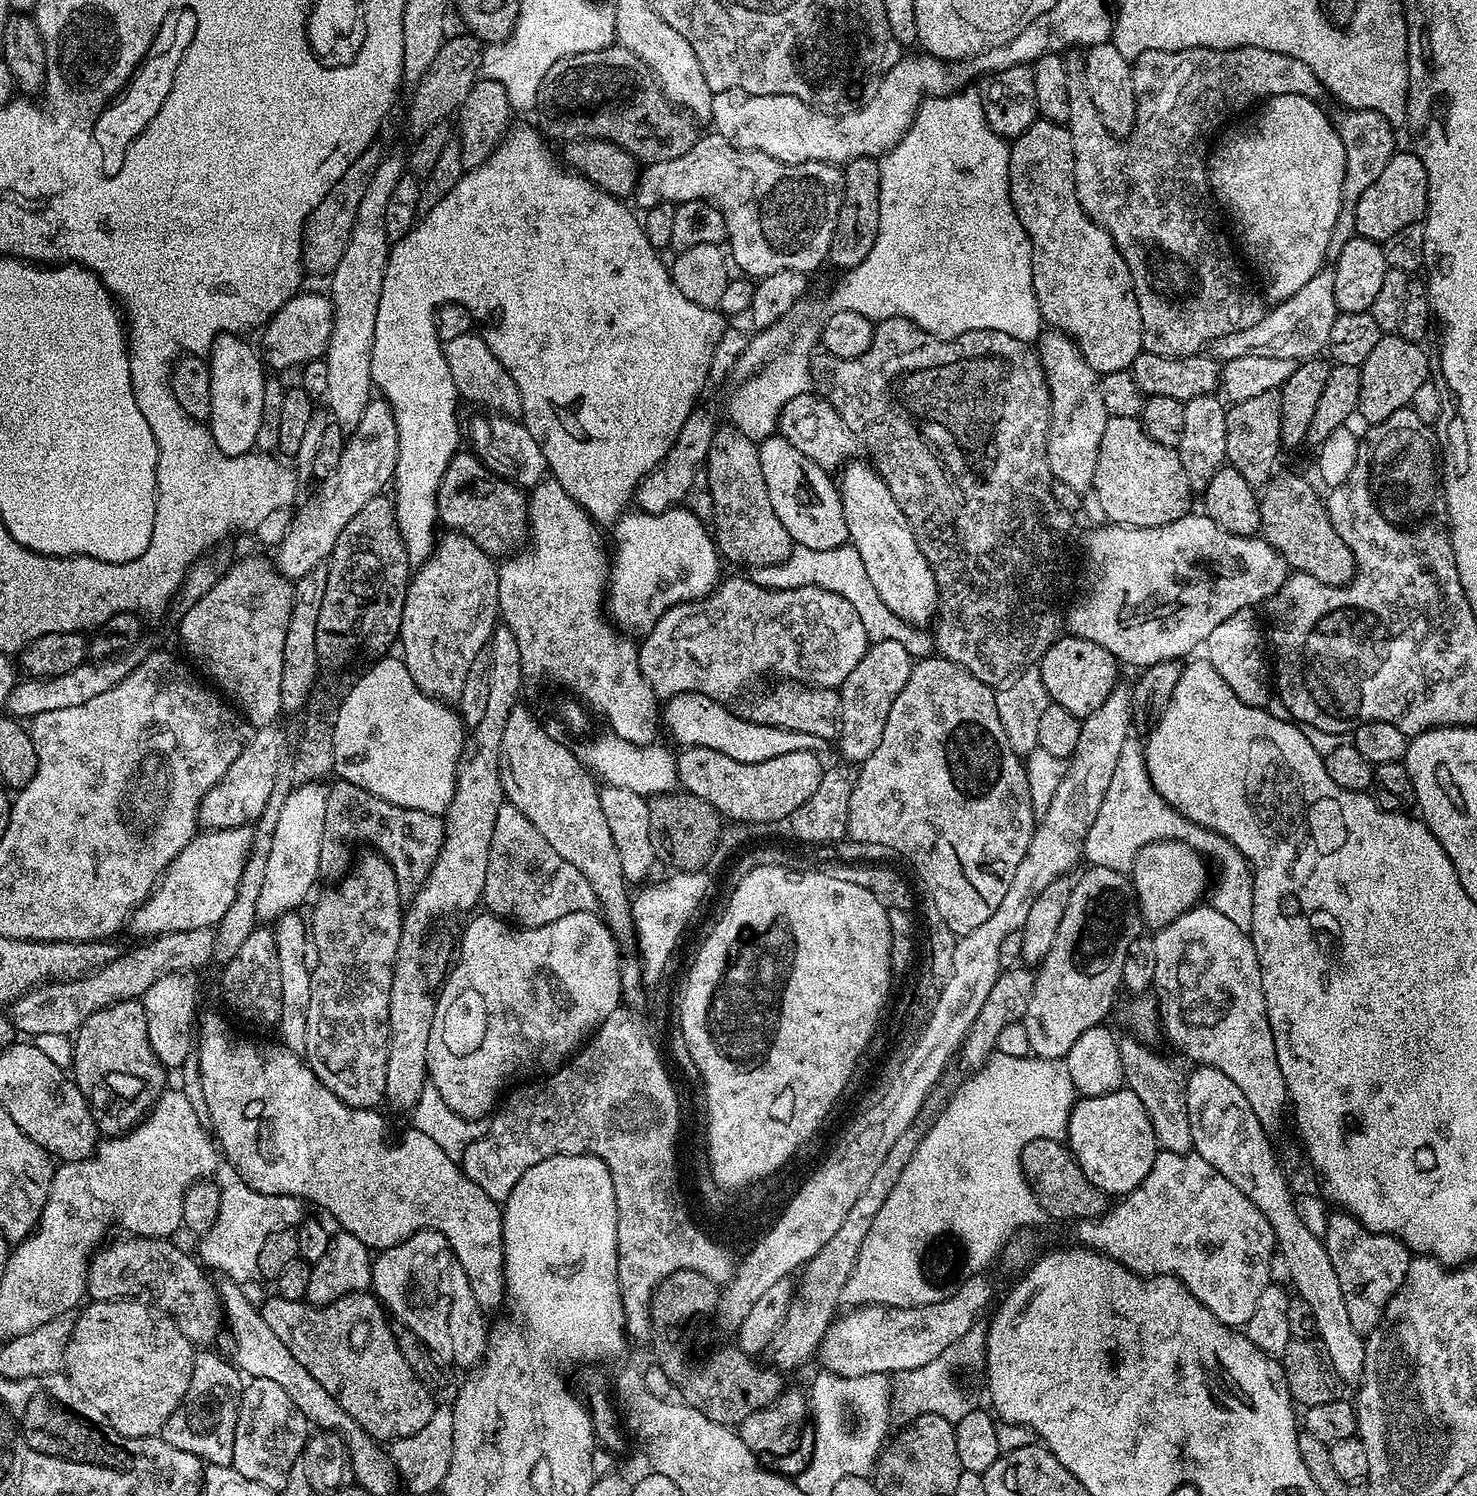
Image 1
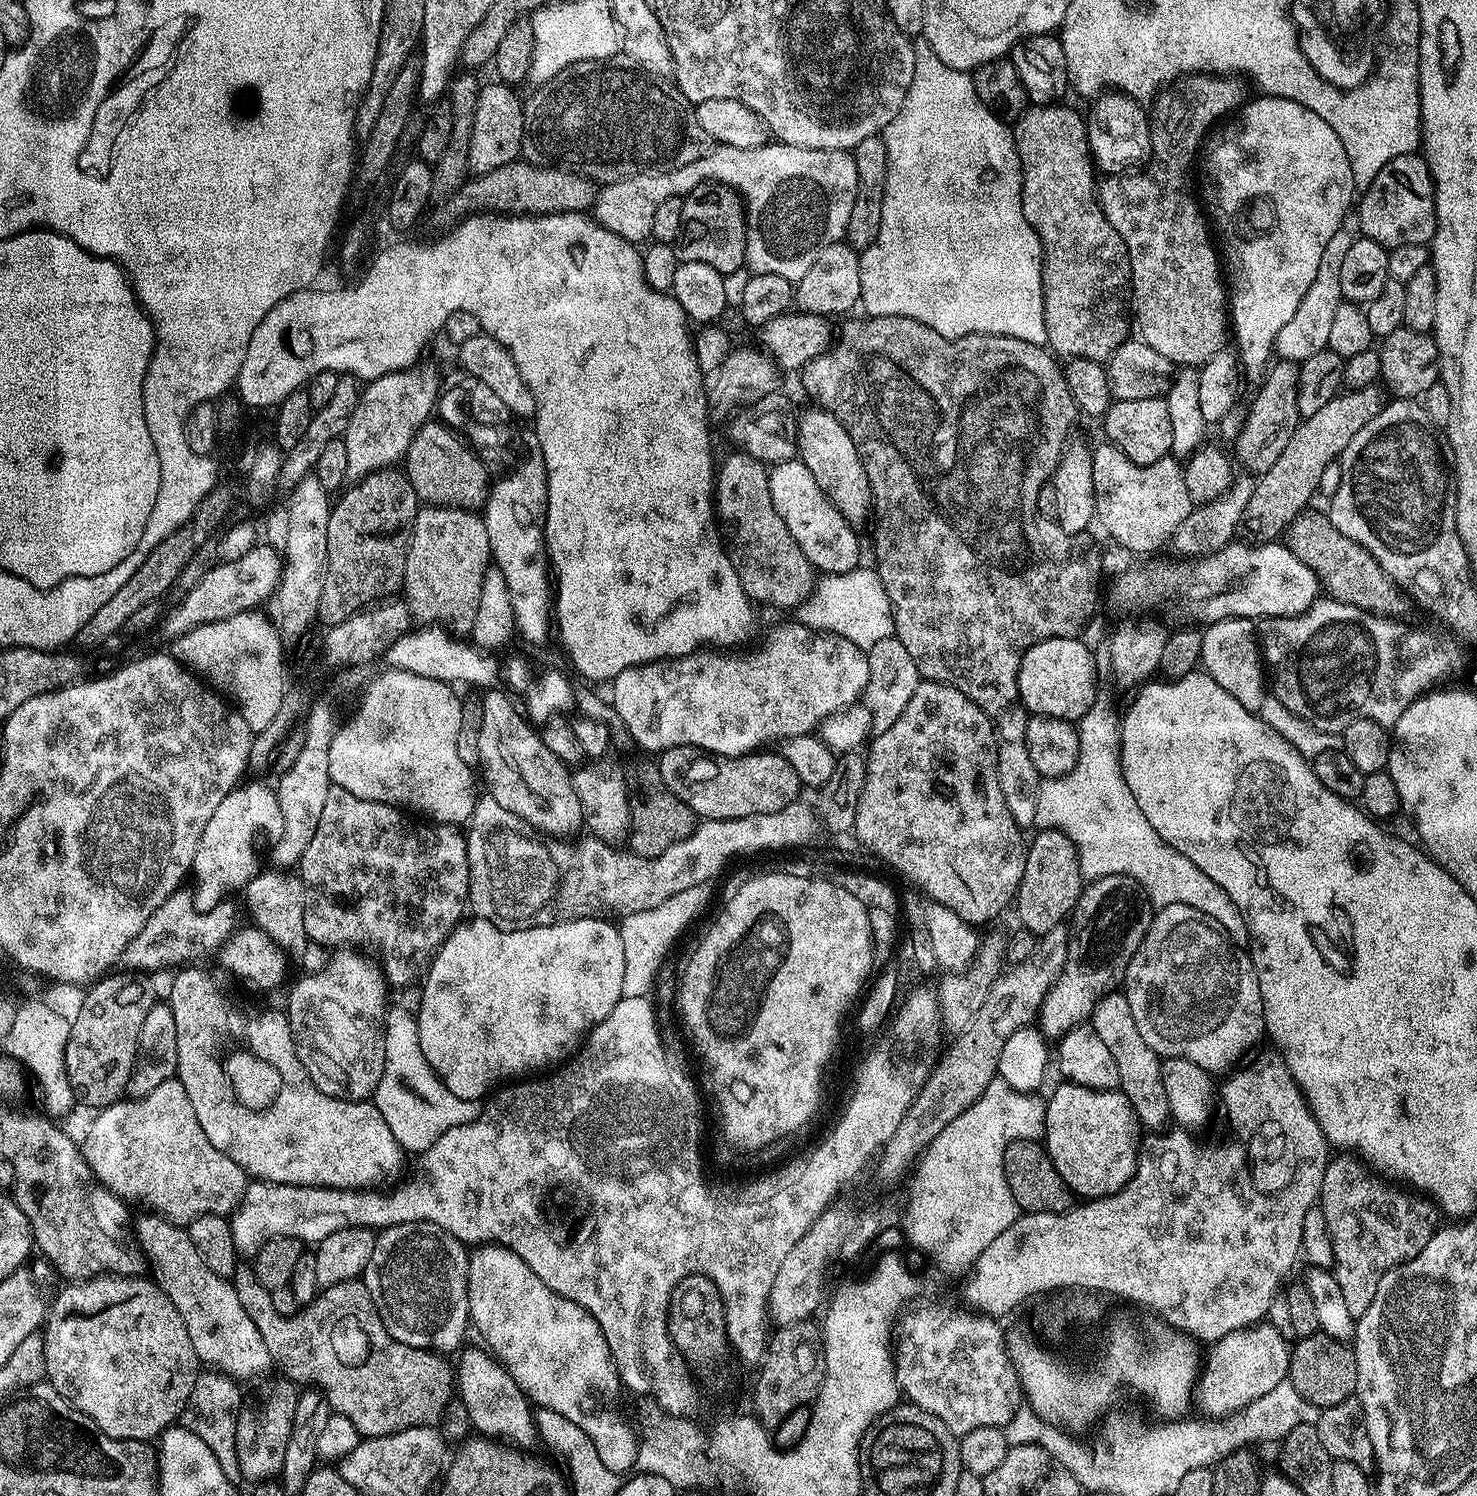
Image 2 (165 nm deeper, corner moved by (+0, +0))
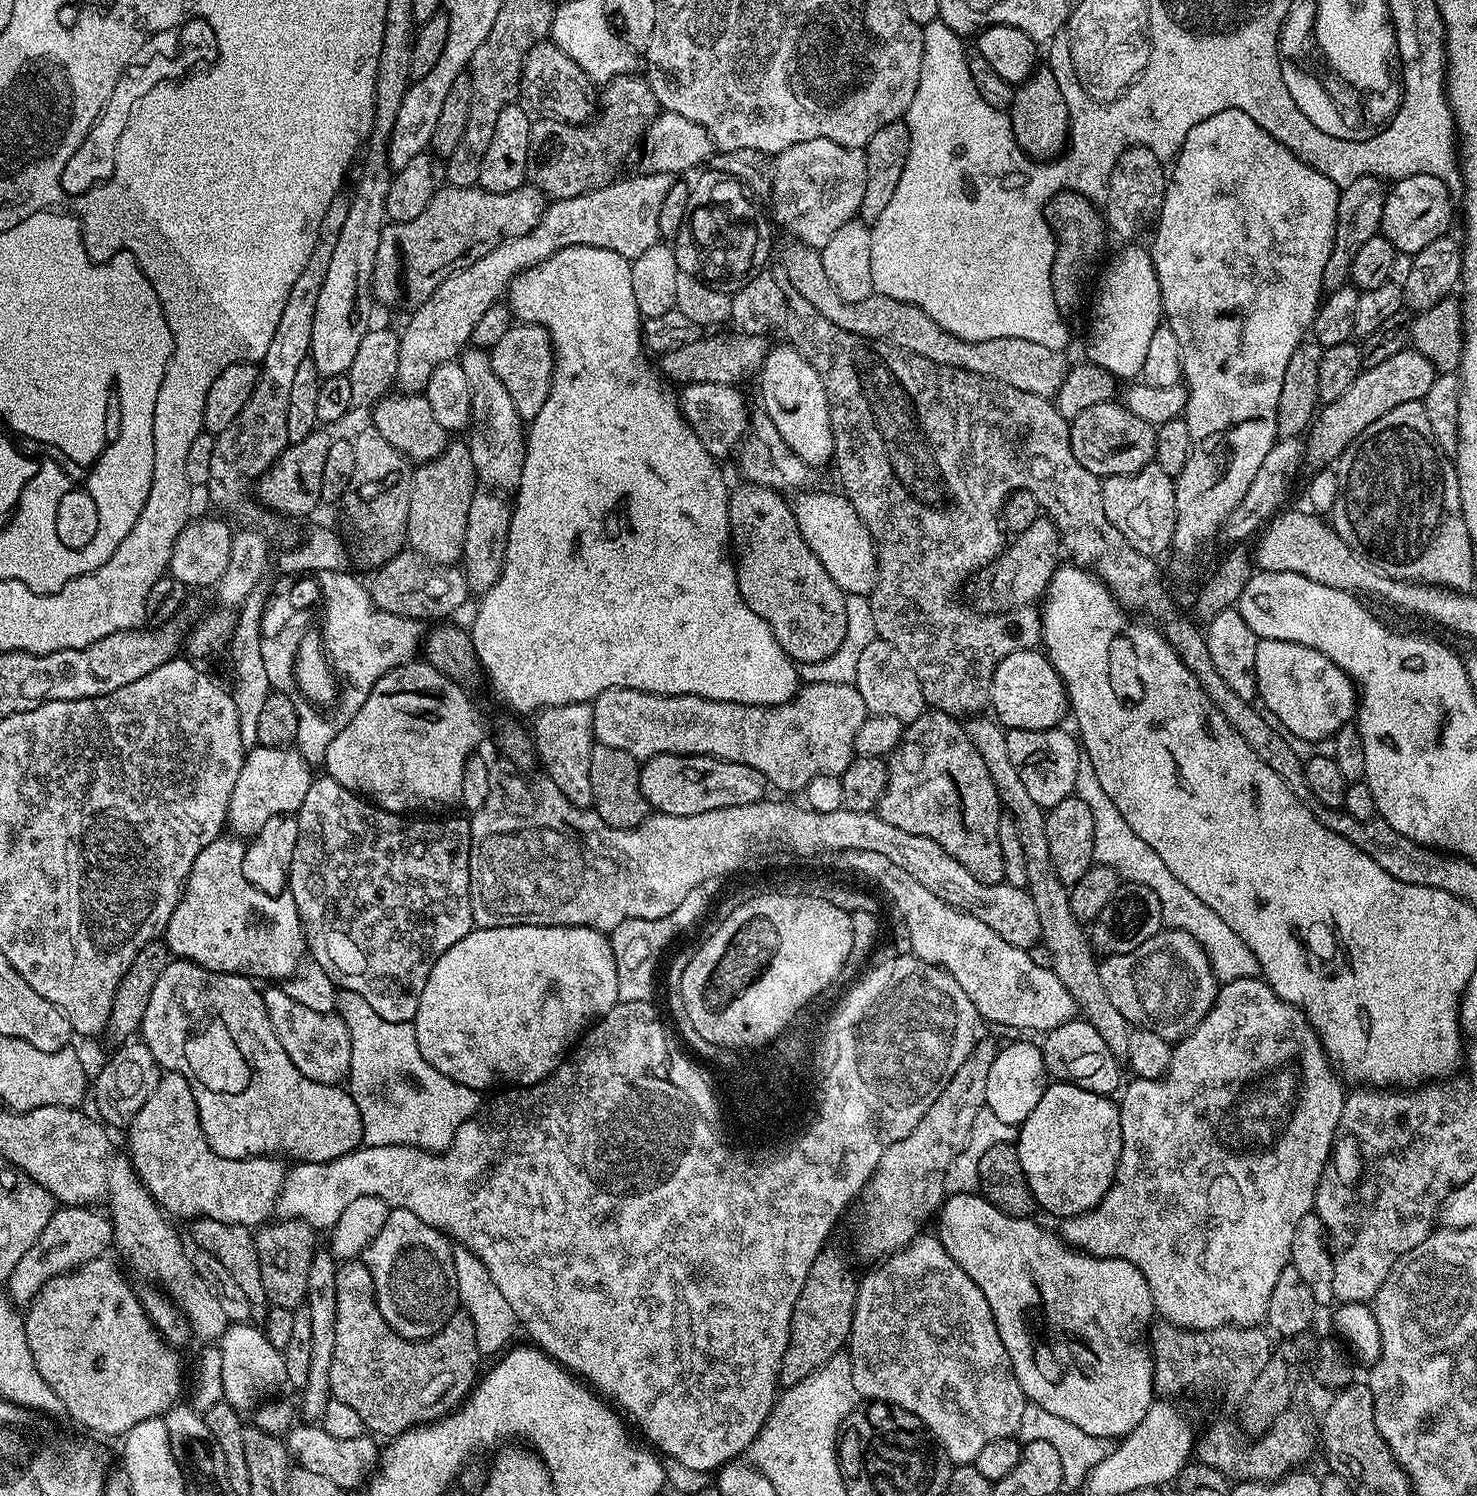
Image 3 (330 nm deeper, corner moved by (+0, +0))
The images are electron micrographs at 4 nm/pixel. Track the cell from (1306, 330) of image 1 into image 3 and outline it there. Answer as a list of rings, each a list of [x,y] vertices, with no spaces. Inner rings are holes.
[[[1363,176],[1342,189],[1338,202],[1336,229],[1334,230],[1334,250],[1330,250],[1330,259],[1326,262],[1326,270],[1322,270],[1324,286],[1328,292],[1343,288],[1349,283],[1354,254],[1358,254],[1358,250],[1362,250],[1362,245],[1370,242],[1370,238],[1374,238],[1380,232],[1382,210],[1386,206],[1387,197],[1388,188],[1385,181],[1378,176]]]

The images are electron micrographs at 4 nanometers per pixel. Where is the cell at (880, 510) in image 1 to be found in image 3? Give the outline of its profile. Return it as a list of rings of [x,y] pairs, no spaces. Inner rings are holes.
[[[787,342],[769,347],[763,366],[758,373],[760,380],[760,400],[763,412],[774,422],[774,430],[790,446],[802,462],[809,466],[824,464],[833,459],[834,438],[830,426],[830,410],[826,390],[822,386],[822,378],[818,378],[818,370],[798,354],[798,350]]]

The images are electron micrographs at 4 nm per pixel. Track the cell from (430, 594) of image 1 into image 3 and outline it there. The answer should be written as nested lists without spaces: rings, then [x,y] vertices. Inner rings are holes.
[[[453,439],[444,447],[444,453],[433,460],[423,461],[410,477],[410,518],[408,519],[407,547],[424,557],[433,566],[452,566],[463,557],[470,500],[478,490],[476,467],[470,458],[470,450],[463,439]]]

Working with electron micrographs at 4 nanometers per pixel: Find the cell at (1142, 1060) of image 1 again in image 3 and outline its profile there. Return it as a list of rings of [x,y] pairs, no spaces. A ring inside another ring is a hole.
[[[976,714],[967,721],[968,737],[970,742],[974,742],[978,754],[982,754],[982,762],[986,762],[990,778],[994,778],[994,786],[998,790],[1001,805],[1007,811],[1008,808],[1012,811],[1010,820],[1017,826],[1018,838],[1026,854],[1026,871],[1029,879],[1026,890],[1034,898],[1042,942],[1050,948],[1054,957],[1052,971],[1076,999],[1076,1005],[1083,1019],[1088,1020],[1090,1026],[1098,1030],[1098,1034],[1102,1034],[1106,1046],[1110,1046],[1110,1050],[1118,1058],[1127,1057],[1130,1025],[1126,1018],[1122,1018],[1122,1014],[1118,1014],[1114,1002],[1110,1002],[1110,997],[1106,994],[1106,986],[1102,986],[1097,961],[1095,959],[1092,961],[1094,949],[1089,933],[1085,925],[1077,920],[1076,915],[1070,910],[1069,885],[1060,881],[1054,870],[1054,862],[1050,858],[1050,842],[1046,842],[1045,809],[1040,808],[1038,802],[1034,802],[1034,798],[1030,798],[1026,786],[1022,786],[1022,778],[1018,778],[1018,770],[1014,762],[1010,762],[1005,729],[995,719],[987,720],[986,717],[984,714]]]

